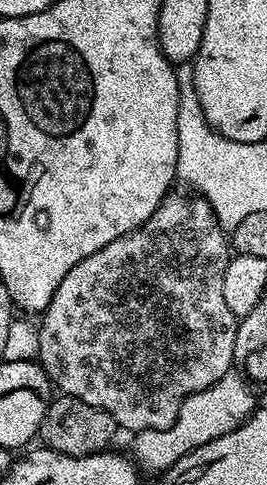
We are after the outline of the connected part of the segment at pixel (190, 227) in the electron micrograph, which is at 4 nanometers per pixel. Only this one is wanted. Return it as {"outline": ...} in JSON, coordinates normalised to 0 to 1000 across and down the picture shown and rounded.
{"outline":[[[734,400],[704,402],[625,402],[581,437],[517,470],[431,491],[431,499],[401,499],[386,515],[356,515],[356,524],[311,532],[311,540],[285,544],[251,565],[251,573],[221,581],[184,633],[169,637],[139,668],[139,695],[146,697],[139,742],[169,769],[184,773],[187,794],[217,810],[277,816],[341,837],[382,841],[401,854],[416,854],[442,885],[468,889],[472,882],[483,895],[640,880],[670,854],[670,837],[685,837],[700,819],[734,808],[757,808],[775,796],[813,788],[880,751],[873,724],[895,656],[835,616],[835,565],[865,534],[865,503],[828,464],[801,449],[790,425]]]}

